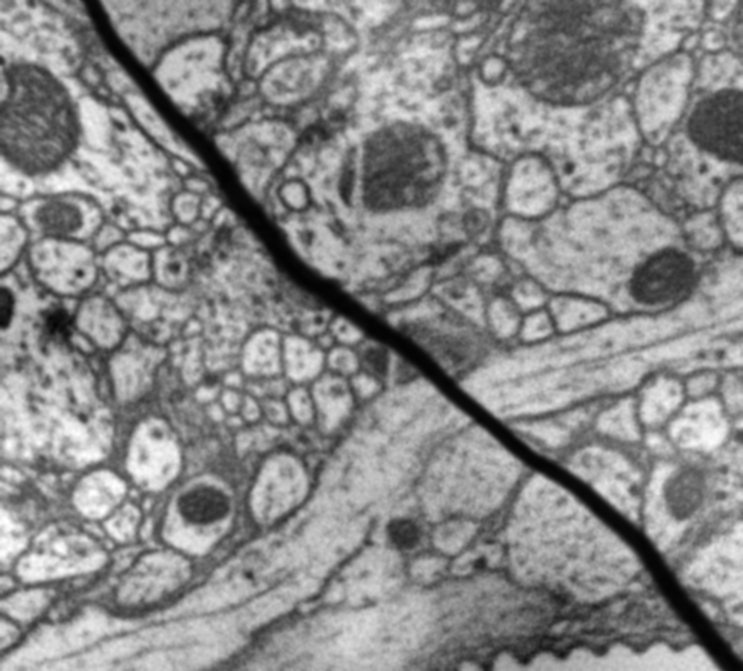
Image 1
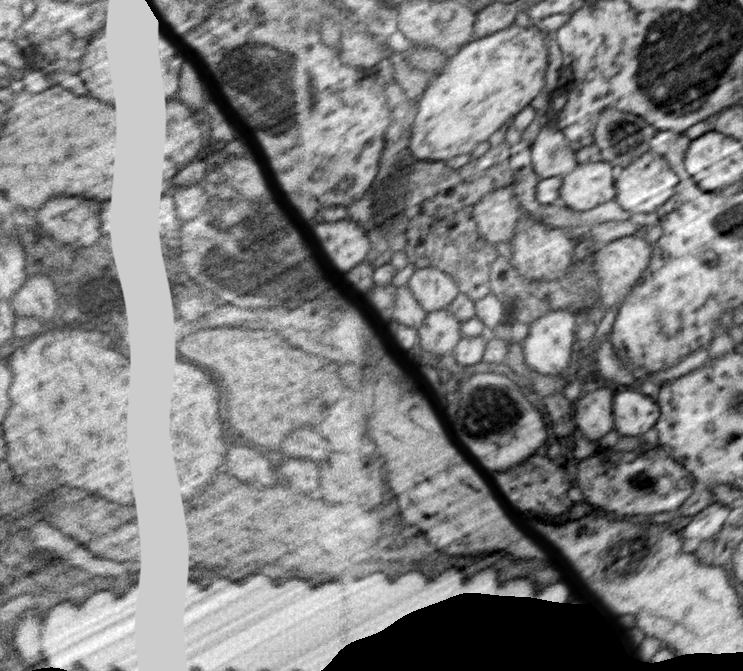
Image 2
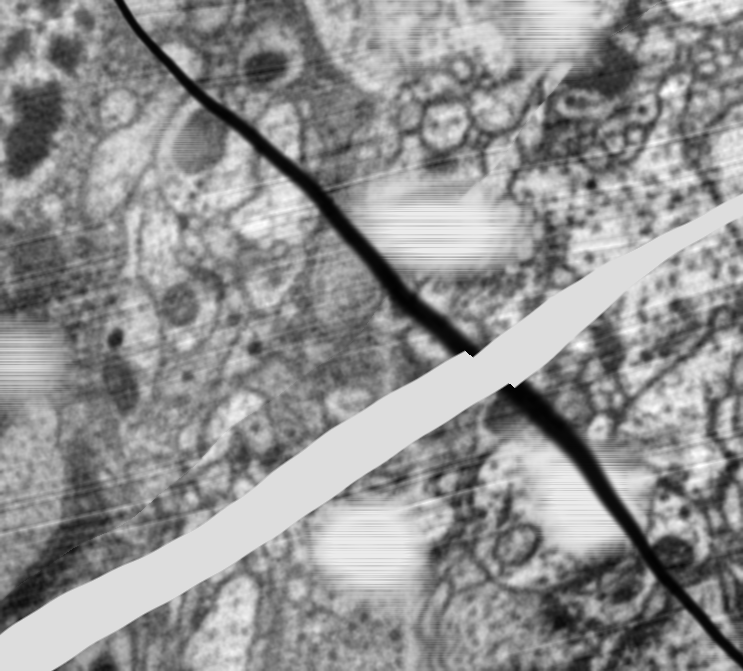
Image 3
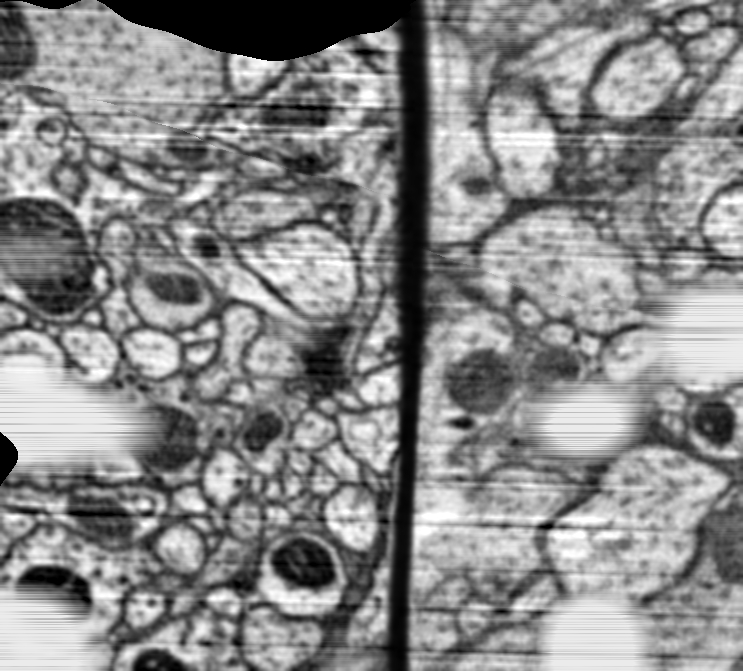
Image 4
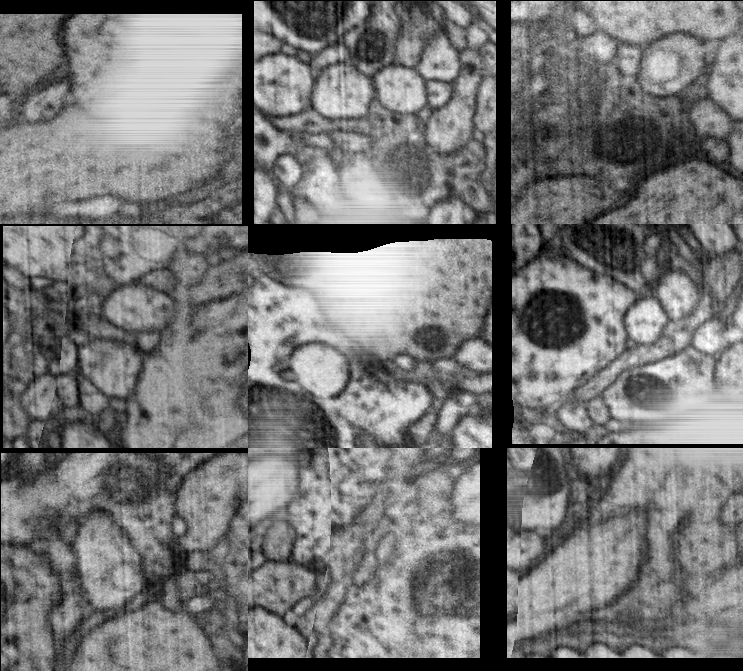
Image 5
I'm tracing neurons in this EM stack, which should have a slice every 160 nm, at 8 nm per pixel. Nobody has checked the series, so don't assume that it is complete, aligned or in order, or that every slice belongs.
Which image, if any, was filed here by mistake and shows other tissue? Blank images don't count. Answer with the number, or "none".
3

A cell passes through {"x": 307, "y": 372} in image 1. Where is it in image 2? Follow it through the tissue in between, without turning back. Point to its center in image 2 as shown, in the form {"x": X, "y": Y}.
{"x": 407, "y": 312}

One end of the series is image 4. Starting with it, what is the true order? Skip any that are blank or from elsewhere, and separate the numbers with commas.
4, 5, 2, 1

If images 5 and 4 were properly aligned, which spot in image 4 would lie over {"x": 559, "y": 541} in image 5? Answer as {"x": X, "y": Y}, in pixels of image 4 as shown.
{"x": 328, "y": 638}

